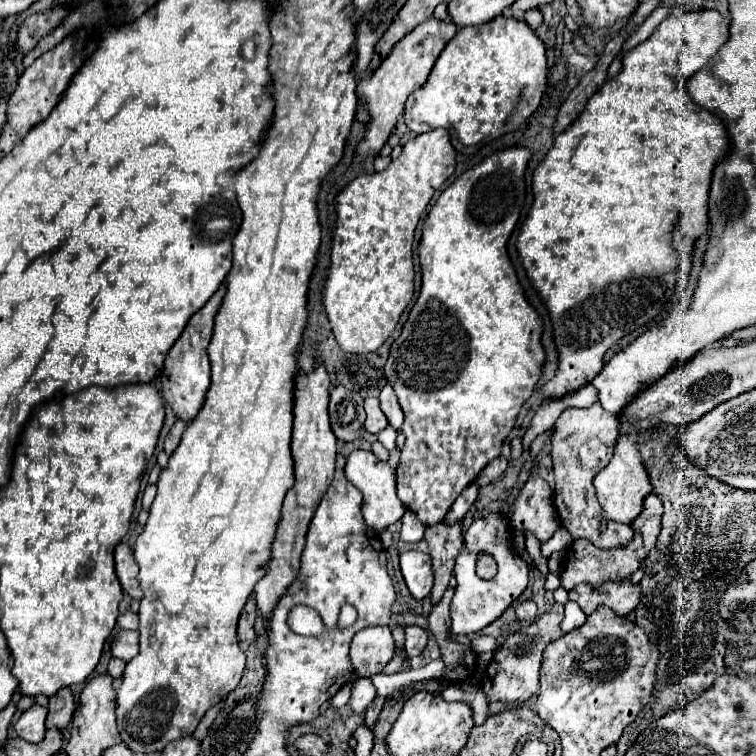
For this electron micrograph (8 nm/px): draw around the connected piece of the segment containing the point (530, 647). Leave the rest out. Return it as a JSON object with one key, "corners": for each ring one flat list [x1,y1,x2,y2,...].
{"corners":[[554,604,550,612,546,612,544,616,540,616,534,624,530,624,528,628,508,636,502,642,502,648,496,650,494,660,490,662,490,666,486,668,484,678,484,688,486,688,486,696,490,702,526,702,530,700,540,684,538,684,538,672,540,672,540,660,542,660,542,652,544,648,558,640,560,636,564,636,560,622,564,618,564,606,562,604]]}

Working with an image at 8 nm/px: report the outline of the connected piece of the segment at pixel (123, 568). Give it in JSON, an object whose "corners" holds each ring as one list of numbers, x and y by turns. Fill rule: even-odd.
{"corners":[[126,544,116,546,116,574,122,588,132,596,142,600,142,588,138,584,138,564,132,550]]}

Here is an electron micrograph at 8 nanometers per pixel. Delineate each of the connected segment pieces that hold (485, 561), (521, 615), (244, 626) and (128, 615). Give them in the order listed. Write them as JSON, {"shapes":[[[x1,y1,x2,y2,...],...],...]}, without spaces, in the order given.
{"shapes":[[[480,556,478,560,478,576,480,578,492,578,496,574,496,562,490,556]],[[526,600,516,608,516,614,518,614,518,620,533,622,536,620,536,604,532,600]],[[254,598,244,606,244,612,238,622,238,638,244,642,256,640,256,602]],[[124,612,118,616,118,626,126,630,136,630,138,628,138,616,134,612]]]}

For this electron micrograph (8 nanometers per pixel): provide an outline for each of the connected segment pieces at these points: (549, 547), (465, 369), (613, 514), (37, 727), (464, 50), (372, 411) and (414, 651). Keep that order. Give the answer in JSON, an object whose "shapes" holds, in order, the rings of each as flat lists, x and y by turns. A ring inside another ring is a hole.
{"shapes":[[[559,527,550,540,541,543,542,556,548,558,553,552,566,551,572,545,573,538,564,527]],[[506,148,490,154,440,194,424,222,418,246,422,292,402,334,390,348,384,374,406,416,402,424,406,444,396,468,398,498,426,526,442,522,460,492,476,480,490,460,500,456,502,442,514,428,522,404,534,394,546,362,546,350,540,342,542,318,528,302,506,254,506,242,526,200,524,174,530,158,532,150,528,148],[416,370,422,370,424,376,416,378]],[[628,434,628,436,618,438,614,458,610,460,610,464,604,470,600,470,596,474,594,488,596,488,596,496,598,496,598,502,600,502,602,510,604,510,606,520,614,520,614,522,620,522,620,524,632,524,634,516,638,516,640,510,642,510,644,498,652,492,648,472,646,472,646,468,642,464,638,436]],[[38,704,26,710,14,724,18,736,28,742,40,742,46,732,46,714,48,714,48,708,38,706]],[[498,16,482,26,466,26,454,36,454,40,450,40,450,44,446,44,426,84,418,88,418,92,412,92,408,96,406,110,404,110,406,126,414,134,424,134,428,130,446,128,452,136,454,148,458,152,472,154,476,148,496,140,498,136,504,136,506,132,520,128,534,114,546,90,546,74,548,74,546,46,530,30,526,22]],[[366,398,366,430,370,434,378,434,380,430,384,430,388,426,386,416,380,412,380,400,378,398]],[[406,626,406,654,418,656,428,642,428,632,420,626]]]}

